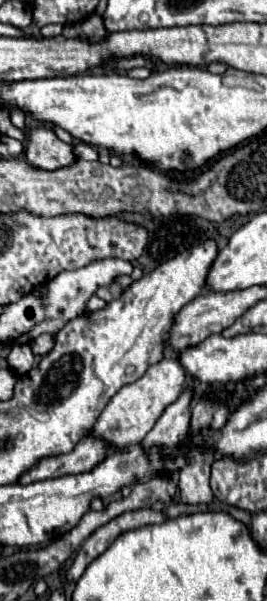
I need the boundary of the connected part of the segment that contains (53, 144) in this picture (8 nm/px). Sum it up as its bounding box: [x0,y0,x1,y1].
[26,127,76,169]

